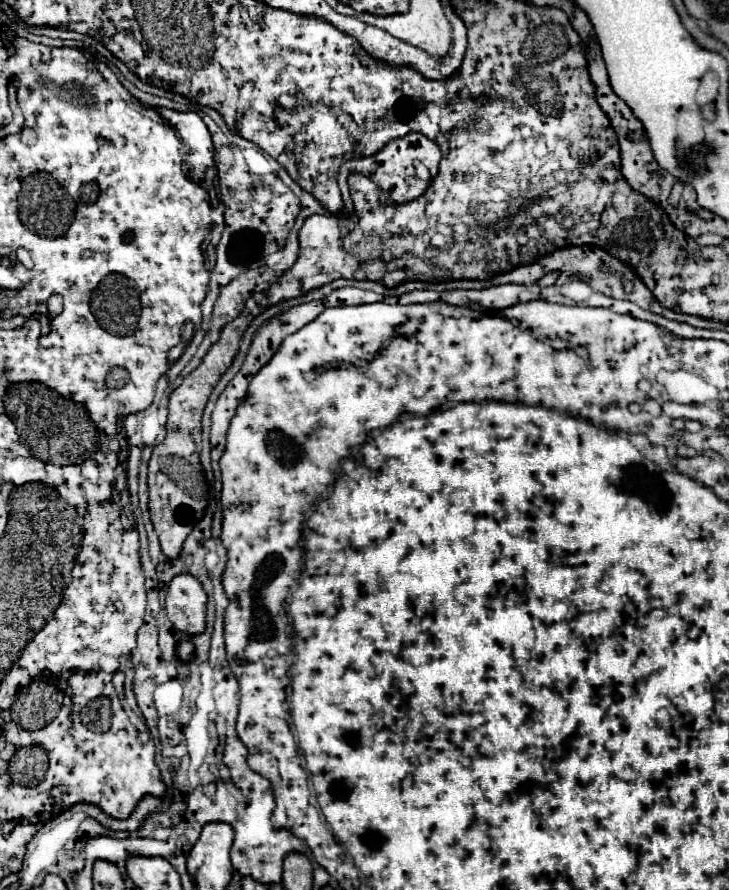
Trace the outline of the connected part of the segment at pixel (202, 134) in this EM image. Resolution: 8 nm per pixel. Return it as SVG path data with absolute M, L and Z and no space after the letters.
M159 108L159 112L181 134L183 144L187 144L191 148L191 154L185 156L189 172L199 170L201 166L205 168L205 164L209 164L215 154L211 134L209 134L205 122L195 112L177 112L177 110L169 110L169 108Z

